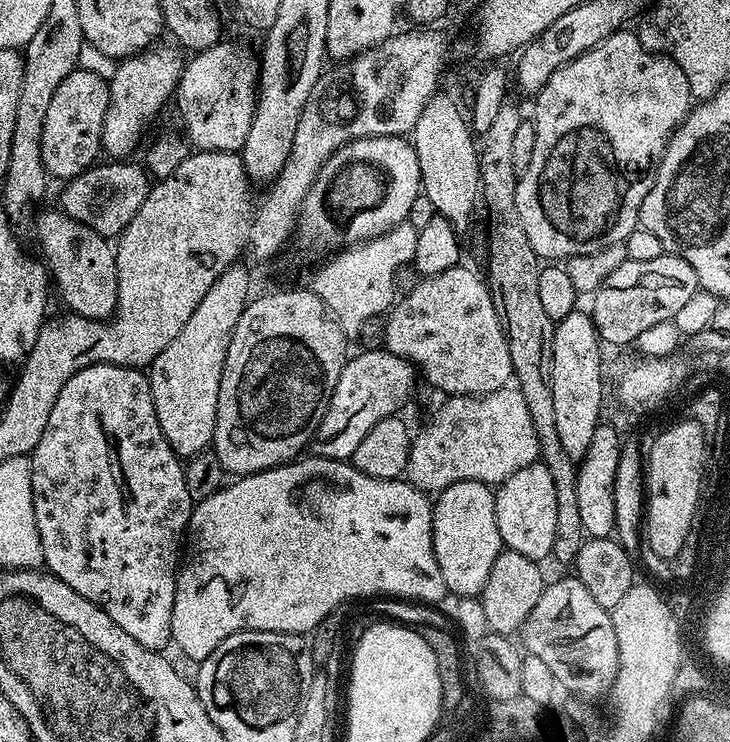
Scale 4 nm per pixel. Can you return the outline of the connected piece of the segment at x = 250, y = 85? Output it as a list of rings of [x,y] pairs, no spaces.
[[[221,42],[195,53],[185,63],[176,87],[174,108],[180,111],[189,145],[202,152],[240,152],[256,113],[258,60],[255,55]]]

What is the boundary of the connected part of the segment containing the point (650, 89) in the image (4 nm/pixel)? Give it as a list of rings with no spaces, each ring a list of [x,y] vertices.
[[[621,30],[612,32],[598,46],[586,50],[578,58],[566,62],[542,86],[540,92],[535,93],[536,116],[534,123],[534,152],[530,164],[524,172],[519,173],[516,182],[516,205],[518,218],[522,222],[522,230],[526,230],[526,238],[530,238],[530,246],[537,257],[544,262],[567,262],[571,256],[589,256],[595,252],[602,252],[606,246],[624,244],[632,231],[637,231],[640,223],[642,202],[652,185],[652,178],[656,175],[656,167],[660,164],[662,154],[668,145],[668,139],[676,133],[676,127],[688,116],[694,106],[694,97],[690,90],[690,82],[686,82],[686,74],[668,56],[661,56],[642,46],[639,35],[635,31]]]

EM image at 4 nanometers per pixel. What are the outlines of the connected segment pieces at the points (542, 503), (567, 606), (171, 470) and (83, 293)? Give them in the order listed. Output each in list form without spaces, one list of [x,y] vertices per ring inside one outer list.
[[[537,462],[510,474],[495,489],[496,493],[496,517],[498,518],[498,534],[500,543],[509,552],[517,552],[526,558],[537,562],[544,562],[552,556],[554,546],[554,534],[558,526],[558,497],[554,494],[554,478],[550,476],[550,470]]]
[[[564,578],[559,582],[549,583],[542,598],[538,598],[538,606],[534,606],[530,618],[524,623],[523,636],[523,651],[534,658],[542,658],[542,662],[546,662],[550,670],[554,670],[557,685],[564,687],[565,684],[570,691],[577,692],[580,695],[578,697],[585,701],[596,702],[599,701],[599,696],[609,695],[619,670],[619,646],[615,637],[612,613],[609,609],[598,606],[598,602],[594,602],[590,590],[586,590],[586,586],[582,586],[580,580]]]
[[[95,364],[78,370],[62,386],[58,398],[54,402],[54,410],[50,410],[50,422],[46,422],[46,430],[42,430],[42,438],[38,438],[38,446],[30,454],[31,474],[33,484],[34,520],[37,522],[38,537],[41,538],[43,567],[52,575],[66,582],[82,598],[94,602],[130,638],[134,638],[146,650],[160,652],[169,647],[172,634],[172,606],[174,590],[176,589],[176,574],[182,560],[182,541],[188,530],[188,519],[192,517],[194,502],[190,498],[190,490],[186,490],[184,464],[181,457],[166,442],[162,434],[162,426],[158,426],[158,414],[154,414],[154,398],[150,394],[150,382],[147,375],[138,368],[123,368],[117,364]]]
[[[64,211],[42,212],[35,217],[34,233],[40,239],[51,283],[55,291],[57,288],[64,295],[67,311],[91,320],[109,319],[115,313],[118,302],[118,274],[113,245],[90,226],[76,221]]]

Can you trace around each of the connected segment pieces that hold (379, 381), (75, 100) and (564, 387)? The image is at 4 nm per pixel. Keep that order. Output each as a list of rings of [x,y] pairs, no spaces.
[[[379,351],[360,352],[357,356],[355,353],[345,363],[311,438],[311,455],[331,460],[348,460],[358,448],[358,442],[362,442],[362,438],[366,438],[366,434],[370,434],[370,430],[382,422],[382,418],[397,415],[401,411],[399,408],[407,402],[412,392],[412,383],[418,380],[417,369],[400,356]]]
[[[78,66],[66,78],[62,78],[62,86],[54,90],[54,99],[50,101],[50,110],[46,110],[46,122],[42,126],[42,158],[44,170],[49,177],[67,182],[82,175],[88,168],[97,163],[96,155],[101,155],[100,139],[102,126],[108,109],[108,80],[100,77],[98,73],[91,72],[85,66]]]
[[[577,310],[572,312],[566,318],[562,318],[555,325],[552,334],[552,389],[554,390],[554,426],[558,426],[558,439],[562,441],[562,450],[566,452],[570,459],[579,462],[584,459],[586,450],[590,446],[590,438],[594,438],[594,430],[602,422],[600,416],[600,407],[604,404],[604,376],[600,373],[600,348],[602,349],[602,341],[600,335],[596,333],[596,327],[592,321],[591,315],[587,311]]]

